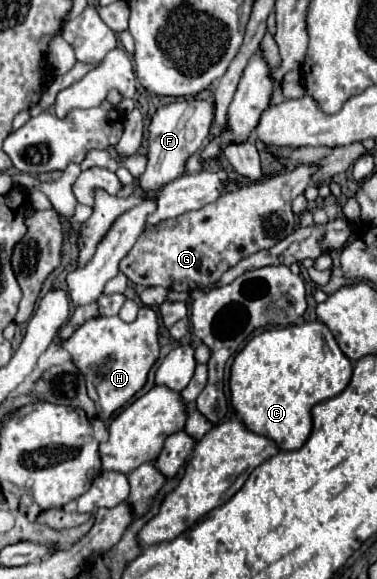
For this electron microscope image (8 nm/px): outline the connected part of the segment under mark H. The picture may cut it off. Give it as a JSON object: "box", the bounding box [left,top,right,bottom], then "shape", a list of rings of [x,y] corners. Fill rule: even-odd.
{"box":[61,306,159,420],"shape":[[[143,306],[139,310],[137,320],[131,322],[131,324],[123,322],[119,316],[91,318],[83,326],[79,326],[69,340],[61,342],[61,346],[65,350],[69,350],[69,354],[73,356],[73,362],[77,364],[77,368],[81,372],[85,372],[89,396],[91,396],[91,388],[97,390],[97,396],[99,396],[97,408],[99,408],[99,414],[101,414],[103,420],[109,420],[113,416],[113,412],[117,412],[123,404],[127,404],[145,386],[147,374],[153,368],[153,364],[157,362],[157,358],[159,358],[159,340],[157,340],[157,336],[159,336],[159,318],[157,318],[157,312],[153,308]]]}

